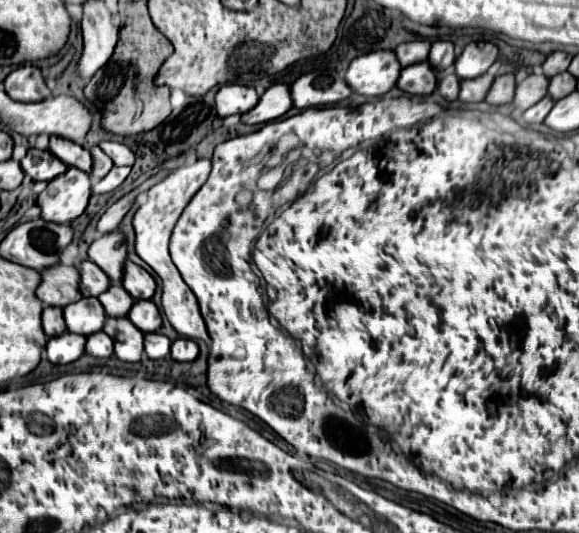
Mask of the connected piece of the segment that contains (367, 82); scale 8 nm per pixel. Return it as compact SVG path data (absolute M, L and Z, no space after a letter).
M372 51L350 63L346 83L364 97L380 97L398 83L400 69L394 51Z

